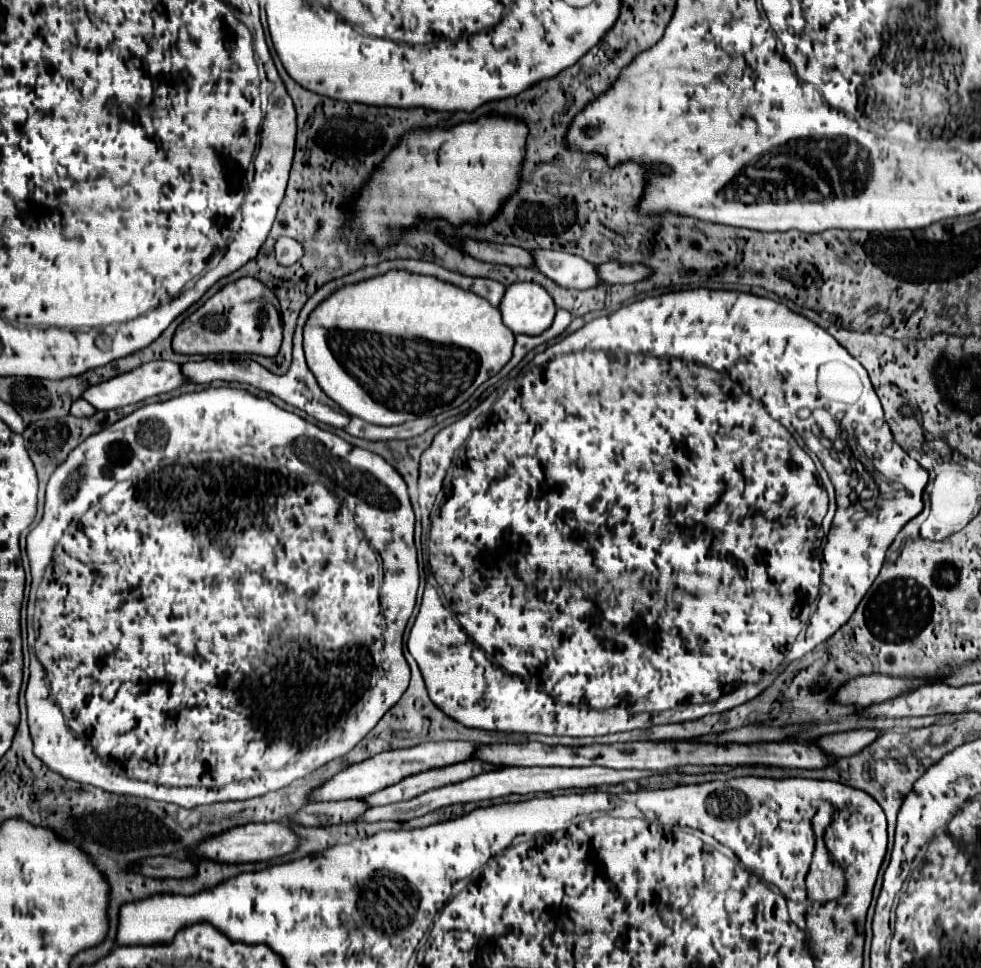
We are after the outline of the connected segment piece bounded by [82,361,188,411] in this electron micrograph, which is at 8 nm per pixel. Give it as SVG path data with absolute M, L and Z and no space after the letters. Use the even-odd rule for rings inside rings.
M150 361L148 365L140 365L140 369L134 369L132 373L124 373L120 377L108 379L100 385L94 385L92 389L84 391L82 399L86 399L88 403L92 403L98 411L108 411L108 409L120 409L124 405L132 405L132 403L140 403L144 399L156 397L160 393L168 393L172 389L178 389L186 383L188 379L182 373L182 367L178 363L172 361Z

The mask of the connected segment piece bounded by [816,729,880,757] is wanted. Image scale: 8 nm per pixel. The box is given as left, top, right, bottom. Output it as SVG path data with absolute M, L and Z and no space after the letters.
M866 729L866 731L846 731L846 733L836 733L836 735L828 735L818 739L816 743L828 751L834 753L836 757L848 757L852 753L858 753L860 749L864 749L864 745L870 745L872 739L876 739L880 733Z

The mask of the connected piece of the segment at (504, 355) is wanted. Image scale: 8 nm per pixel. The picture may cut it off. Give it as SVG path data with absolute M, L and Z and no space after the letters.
M388 271L386 275L338 289L314 309L304 327L306 361L320 389L346 413L374 425L400 425L462 405L510 361L512 347L514 333L502 323L500 311L488 305L488 301L436 281L436 277L404 271Z

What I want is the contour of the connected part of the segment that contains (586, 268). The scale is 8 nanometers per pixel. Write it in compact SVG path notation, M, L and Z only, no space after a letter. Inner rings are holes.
M538 249L532 255L536 257L536 269L566 289L590 289L590 287L596 287L602 283L598 277L596 265L578 257L578 255L572 255L566 251L554 251L554 249L548 249L548 251Z

